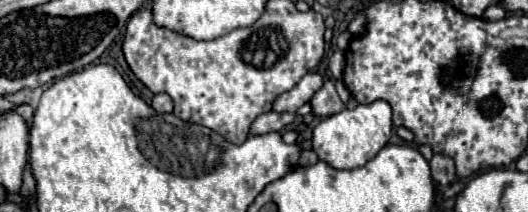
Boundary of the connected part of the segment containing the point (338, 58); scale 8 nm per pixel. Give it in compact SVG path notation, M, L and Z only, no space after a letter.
M335 51L333 53L333 57L331 57L331 61L329 61L329 69L331 69L331 73L333 73L333 79L341 79L341 75L343 75L343 65L345 65L345 55L343 55L343 51Z

